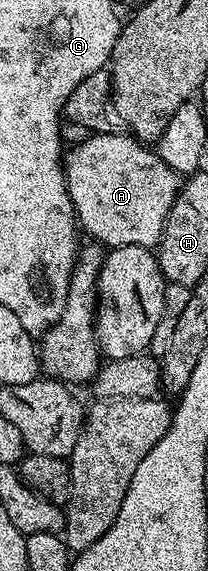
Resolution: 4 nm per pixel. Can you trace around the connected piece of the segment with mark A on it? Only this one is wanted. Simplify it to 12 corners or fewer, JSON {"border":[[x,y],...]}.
{"border":[[132,134],[63,159],[78,224],[153,249],[183,179]]}

